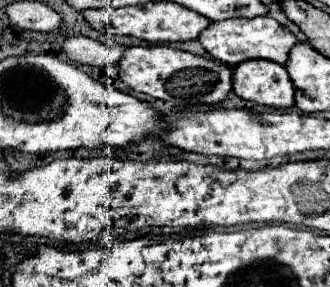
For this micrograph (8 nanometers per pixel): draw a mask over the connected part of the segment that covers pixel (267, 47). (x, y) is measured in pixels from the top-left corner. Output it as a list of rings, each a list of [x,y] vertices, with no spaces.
[[[271,16],[265,18],[229,18],[225,22],[211,22],[207,30],[201,32],[199,36],[201,46],[219,62],[225,62],[229,66],[237,66],[237,62],[249,60],[249,58],[263,58],[277,62],[281,66],[287,64],[289,52],[293,46],[299,44],[293,32],[289,32],[285,26],[281,26],[277,20]]]

